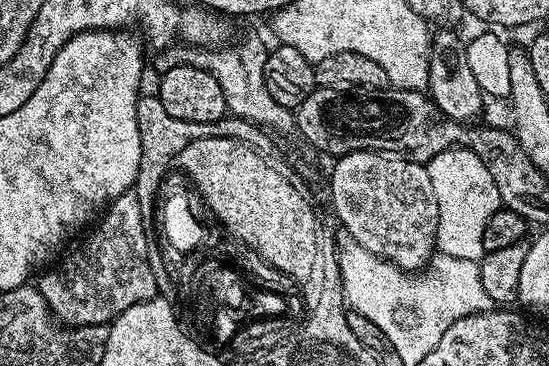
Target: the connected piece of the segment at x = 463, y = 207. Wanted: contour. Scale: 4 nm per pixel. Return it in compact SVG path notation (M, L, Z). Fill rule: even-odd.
M451 146L427 162L431 185L438 202L438 228L436 245L450 258L481 260L485 251L482 238L486 234L486 222L502 208L499 186L490 176L485 157L468 148Z

